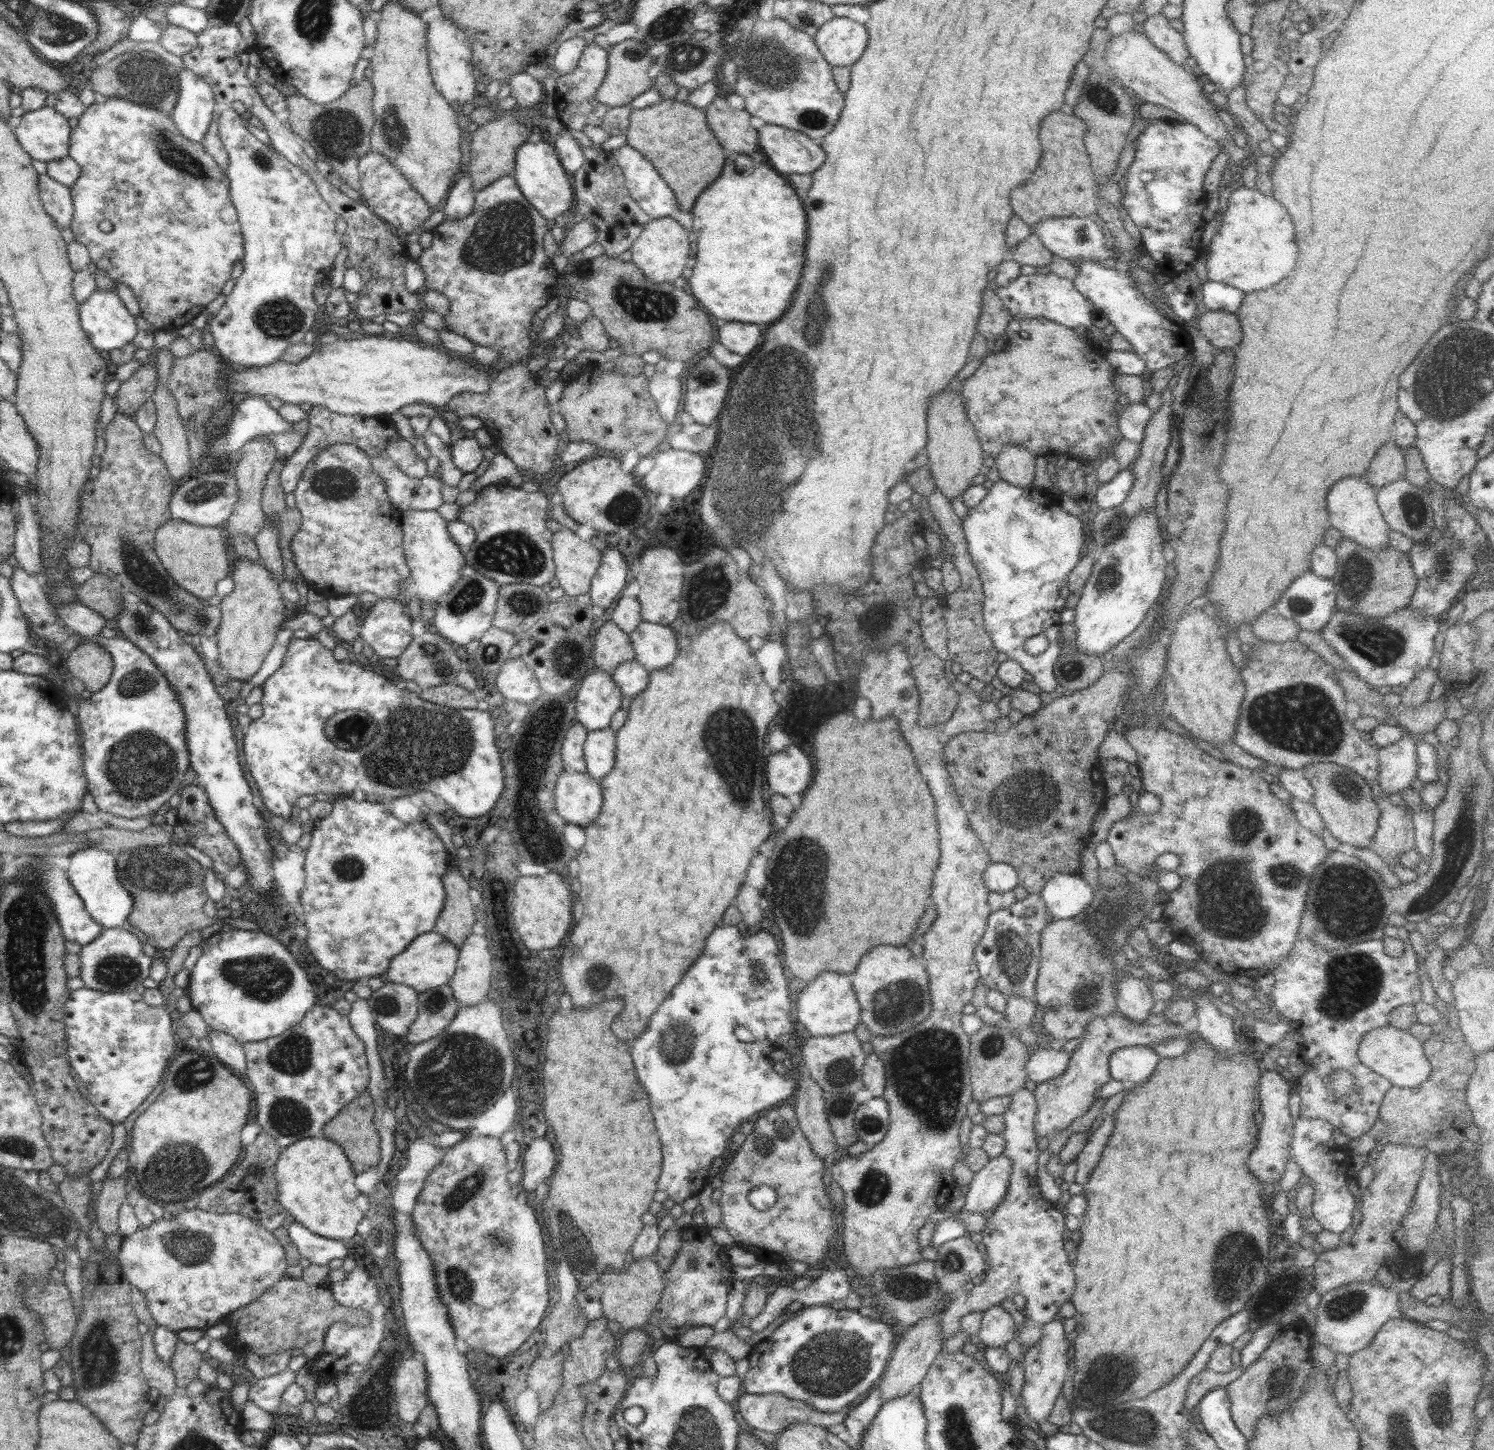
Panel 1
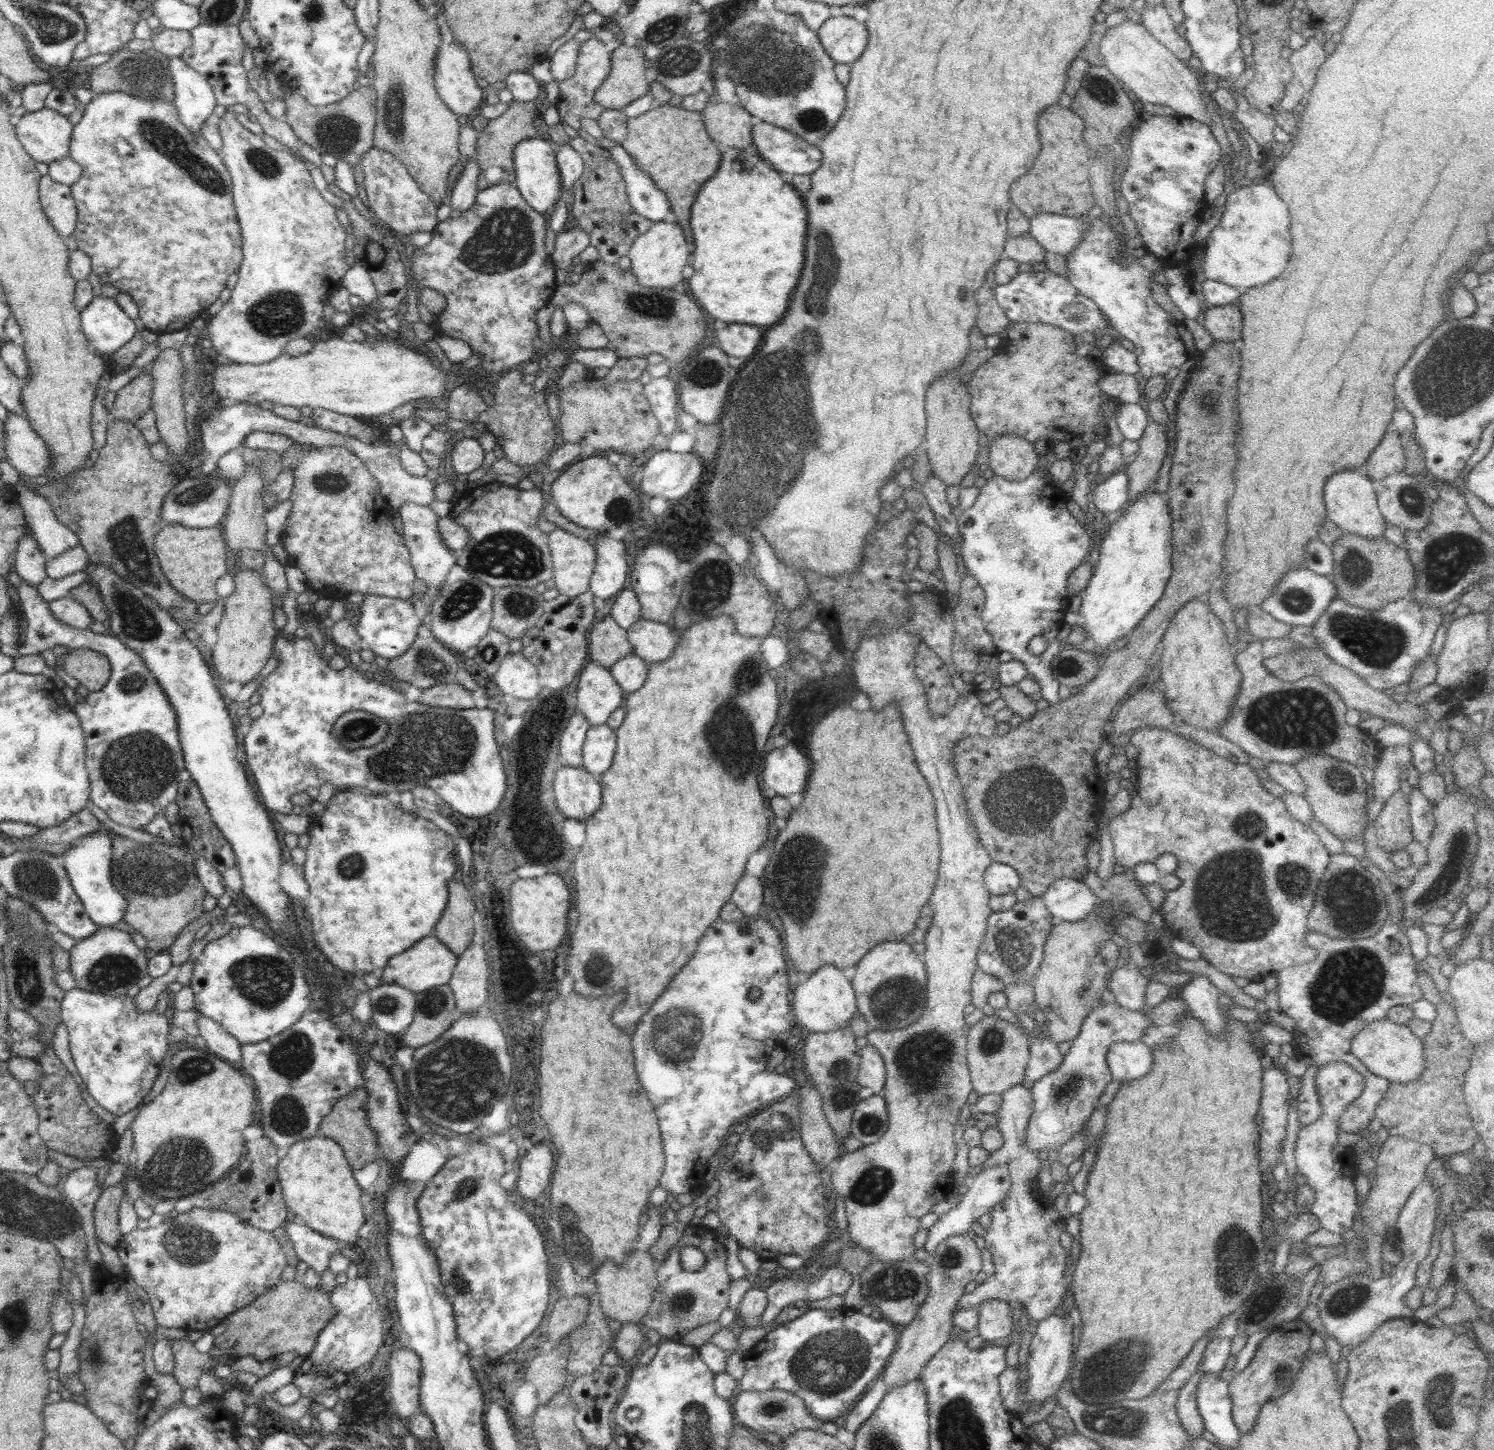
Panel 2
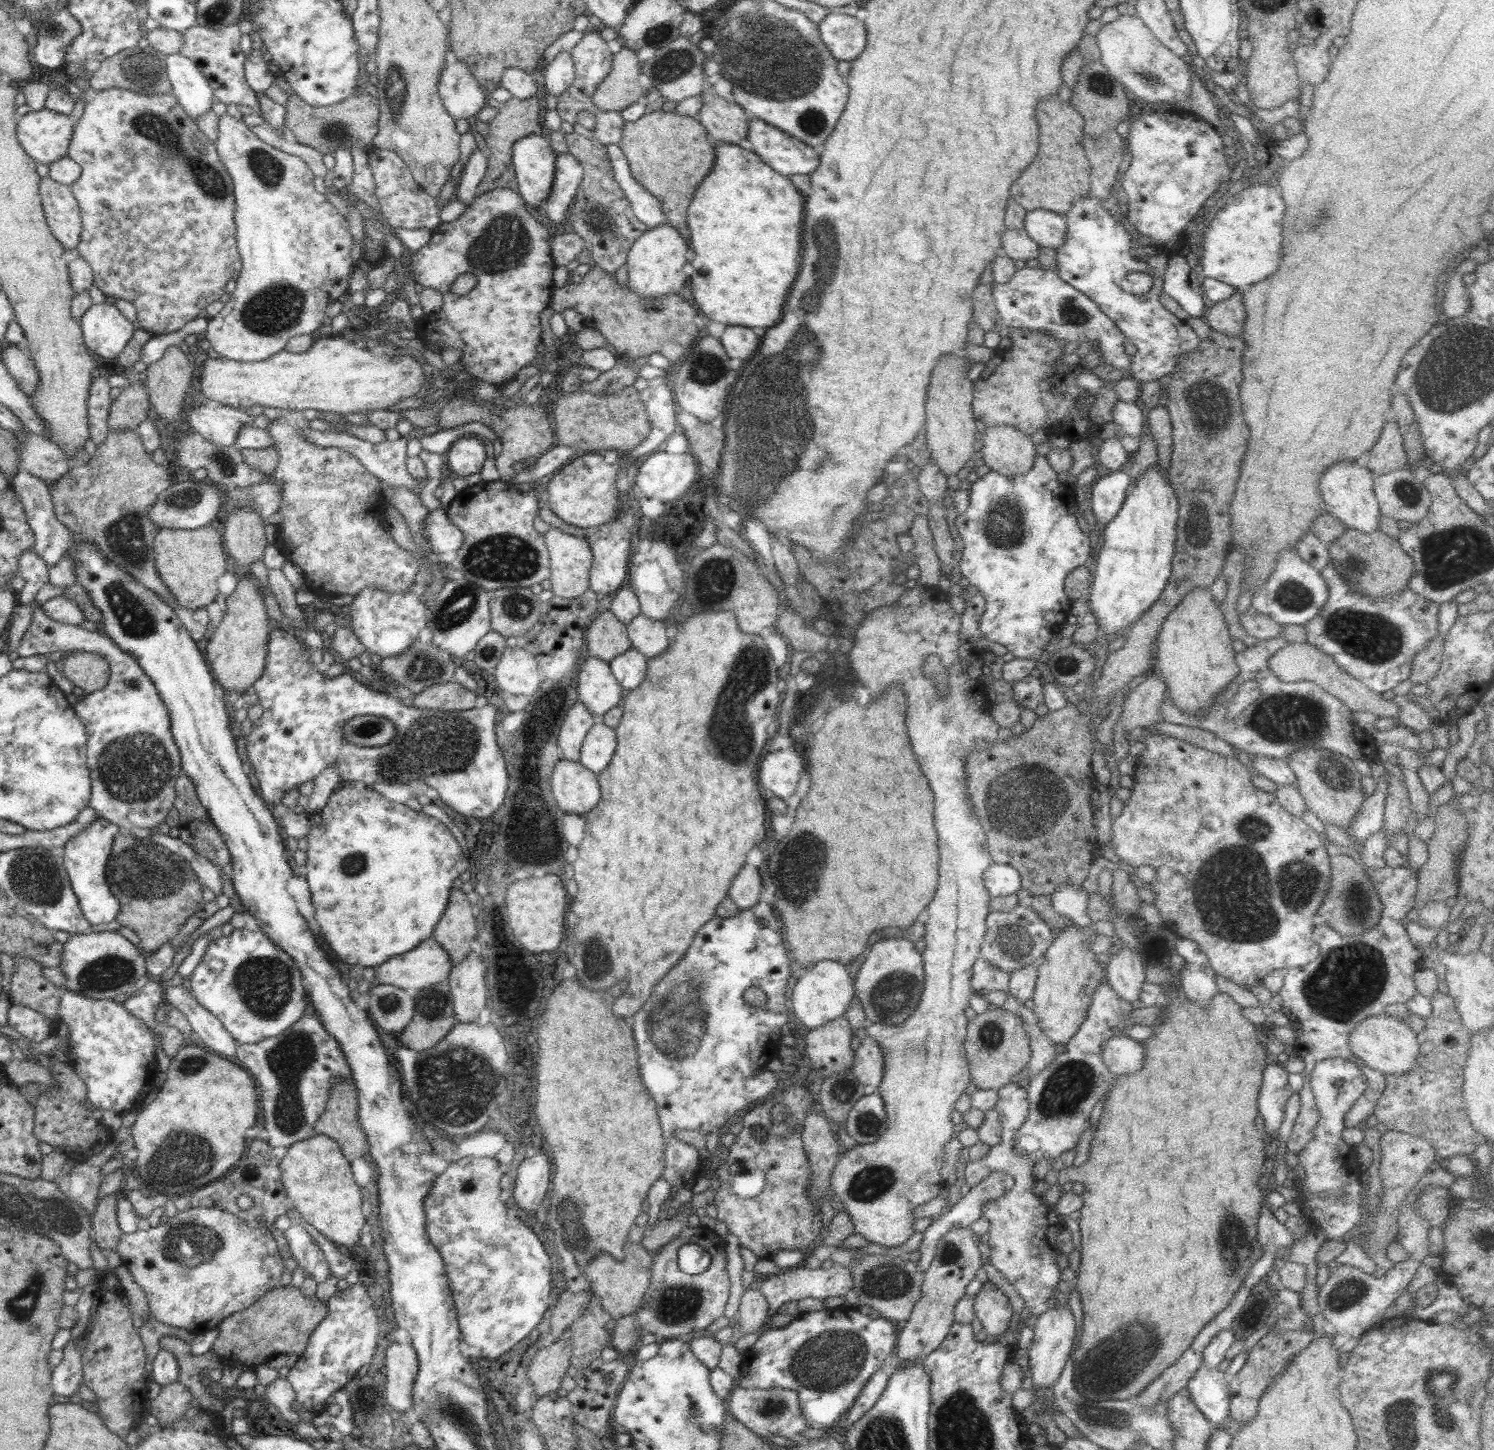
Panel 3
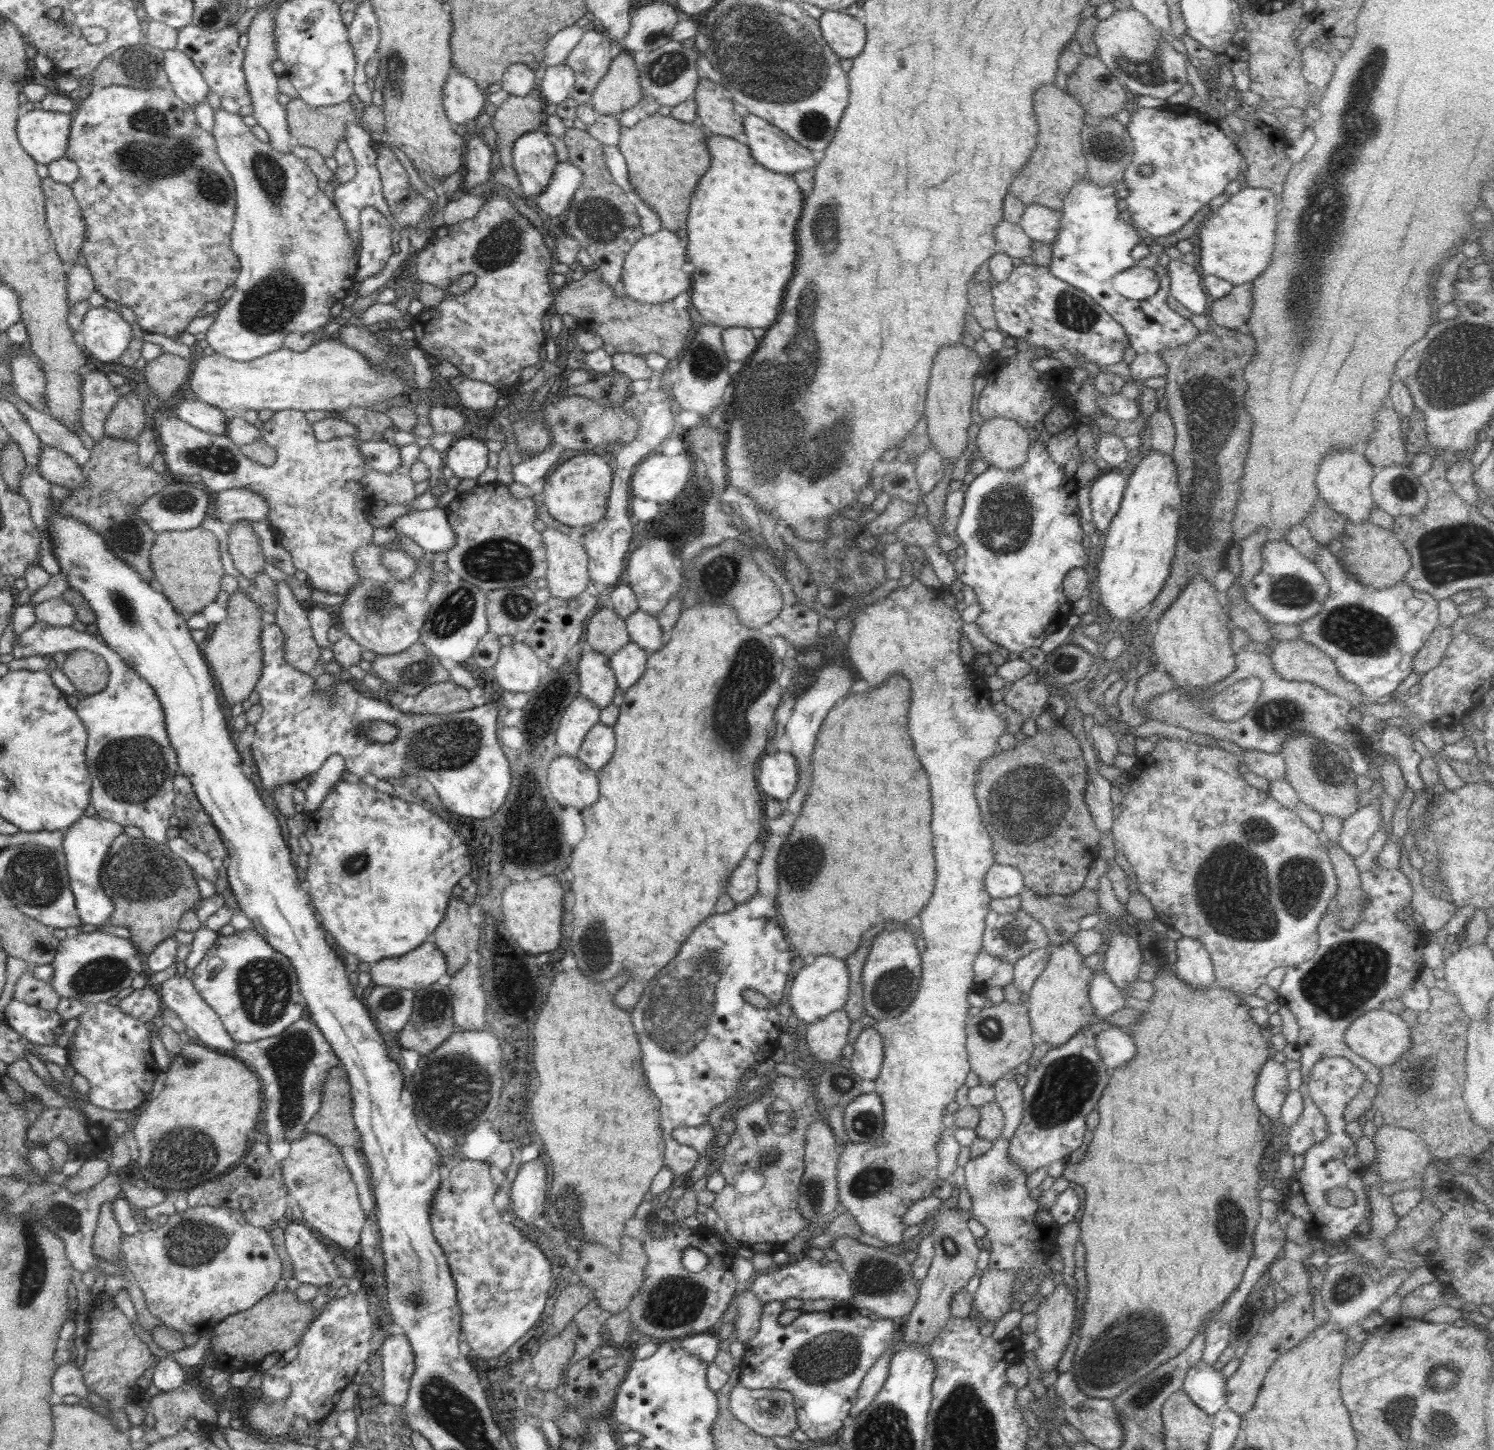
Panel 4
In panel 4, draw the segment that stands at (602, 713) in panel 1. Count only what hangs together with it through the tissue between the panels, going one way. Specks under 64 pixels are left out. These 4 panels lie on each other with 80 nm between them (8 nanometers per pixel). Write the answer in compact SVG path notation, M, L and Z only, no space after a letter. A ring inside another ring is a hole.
M587 648L581 651L578 661L579 694L588 697L602 710L612 703L618 687L609 658Z

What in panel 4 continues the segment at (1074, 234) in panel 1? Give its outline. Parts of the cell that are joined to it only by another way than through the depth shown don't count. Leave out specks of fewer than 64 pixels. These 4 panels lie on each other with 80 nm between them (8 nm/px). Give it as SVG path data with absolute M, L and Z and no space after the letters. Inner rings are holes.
M1041 204L1025 205L1019 225L1032 241L1052 244L1060 228L1061 211Z

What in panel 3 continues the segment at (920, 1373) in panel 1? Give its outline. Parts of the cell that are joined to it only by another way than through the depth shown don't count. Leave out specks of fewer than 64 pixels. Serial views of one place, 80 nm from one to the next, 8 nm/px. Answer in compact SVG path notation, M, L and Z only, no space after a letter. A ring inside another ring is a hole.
M952 1227L940 1237L935 1247L935 1257L925 1270L924 1282L921 1286L922 1296L916 1301L906 1326L897 1336L898 1353L894 1366L883 1371L888 1378L900 1366L923 1364L930 1352L934 1352L942 1340L948 1336L955 1321L954 1309L957 1302L966 1294L965 1288L975 1278L976 1270L982 1266L978 1244L972 1238L970 1228Z

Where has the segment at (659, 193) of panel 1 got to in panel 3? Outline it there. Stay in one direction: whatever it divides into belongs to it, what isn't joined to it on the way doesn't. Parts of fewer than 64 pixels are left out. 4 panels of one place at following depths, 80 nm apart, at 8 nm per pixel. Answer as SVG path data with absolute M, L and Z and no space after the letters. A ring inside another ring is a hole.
M607 145L607 153L611 160L614 180L624 191L626 198L630 201L636 218L639 218L646 225L647 230L652 230L657 226L667 224L663 205L639 182L636 182L636 179L632 176L627 158L619 145Z

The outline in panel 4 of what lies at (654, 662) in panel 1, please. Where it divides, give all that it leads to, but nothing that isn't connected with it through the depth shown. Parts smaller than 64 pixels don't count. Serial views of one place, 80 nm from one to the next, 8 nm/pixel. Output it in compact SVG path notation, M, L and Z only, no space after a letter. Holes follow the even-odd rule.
M639 608L625 618L625 625L631 642L645 651L656 650L664 646L661 640L663 632L655 616Z

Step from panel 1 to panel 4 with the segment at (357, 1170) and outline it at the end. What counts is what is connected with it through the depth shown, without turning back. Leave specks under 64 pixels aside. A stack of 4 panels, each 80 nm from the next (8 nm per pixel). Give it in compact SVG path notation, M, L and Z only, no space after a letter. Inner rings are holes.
M342 1066L327 1072L321 1099L318 1112L306 1126L308 1133L324 1136L339 1148L353 1146L360 1150L361 1140L353 1119L350 1085Z

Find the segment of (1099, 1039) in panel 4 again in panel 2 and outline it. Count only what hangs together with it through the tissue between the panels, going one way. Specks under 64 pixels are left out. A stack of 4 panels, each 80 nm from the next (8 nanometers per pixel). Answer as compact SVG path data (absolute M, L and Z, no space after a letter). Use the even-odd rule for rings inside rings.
M1141 1040L1112 1043L1106 1058L1114 1080L1122 1082L1139 1079L1153 1065L1152 1049Z

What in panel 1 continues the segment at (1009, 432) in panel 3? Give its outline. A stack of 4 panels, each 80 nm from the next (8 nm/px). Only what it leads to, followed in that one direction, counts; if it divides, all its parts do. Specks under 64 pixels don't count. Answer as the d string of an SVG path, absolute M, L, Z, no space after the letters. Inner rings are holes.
M1010 443L995 456L993 468L998 470L1004 482L1024 488L1040 481L1035 477L1035 458L1027 448Z

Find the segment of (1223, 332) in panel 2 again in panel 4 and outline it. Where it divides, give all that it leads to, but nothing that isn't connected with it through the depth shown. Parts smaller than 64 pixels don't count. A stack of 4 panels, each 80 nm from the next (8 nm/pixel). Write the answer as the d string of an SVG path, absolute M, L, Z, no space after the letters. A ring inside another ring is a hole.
M1251 283L1233 285L1232 290L1218 300L1210 300L1210 321L1230 330L1249 332L1248 319L1252 316Z

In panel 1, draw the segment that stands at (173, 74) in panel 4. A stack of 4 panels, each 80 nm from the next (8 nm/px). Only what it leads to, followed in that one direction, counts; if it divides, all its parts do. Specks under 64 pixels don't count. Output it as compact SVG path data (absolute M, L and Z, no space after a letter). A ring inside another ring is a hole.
M184 67L178 69L178 98L171 117L188 140L202 142L212 122L215 98L207 82Z

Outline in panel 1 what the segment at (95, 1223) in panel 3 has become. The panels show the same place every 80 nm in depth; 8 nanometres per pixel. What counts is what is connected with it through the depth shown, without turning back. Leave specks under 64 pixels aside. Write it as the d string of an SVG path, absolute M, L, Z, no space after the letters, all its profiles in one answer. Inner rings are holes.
M125 1176L107 1178L95 1202L96 1224L105 1234L117 1234L120 1205L128 1201Z

